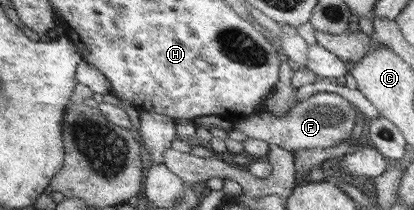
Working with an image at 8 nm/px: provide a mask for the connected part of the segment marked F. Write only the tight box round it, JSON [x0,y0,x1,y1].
[232,92,357,152]

